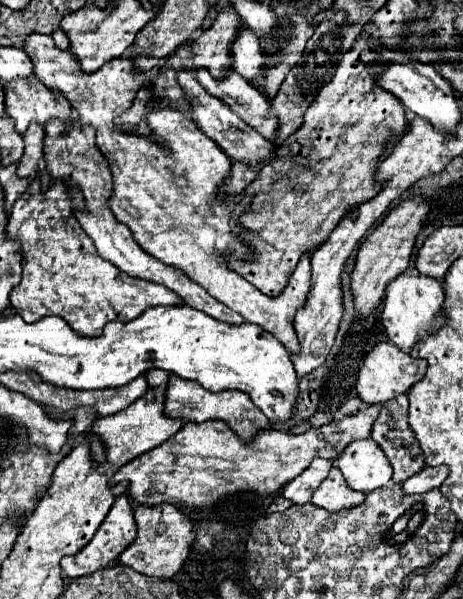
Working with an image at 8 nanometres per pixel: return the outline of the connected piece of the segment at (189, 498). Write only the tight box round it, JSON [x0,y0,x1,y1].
[118,405,382,509]

